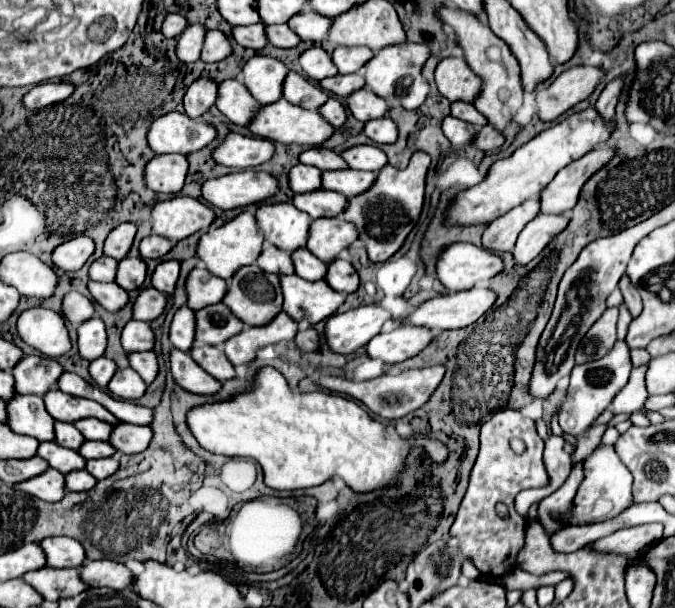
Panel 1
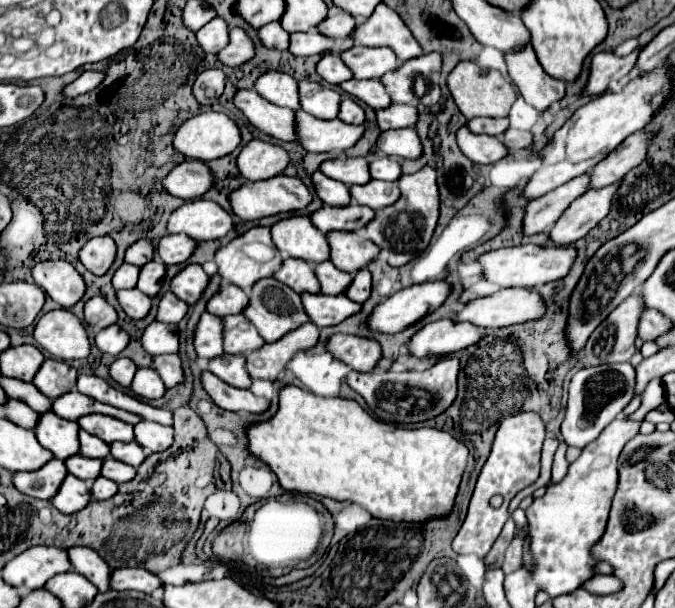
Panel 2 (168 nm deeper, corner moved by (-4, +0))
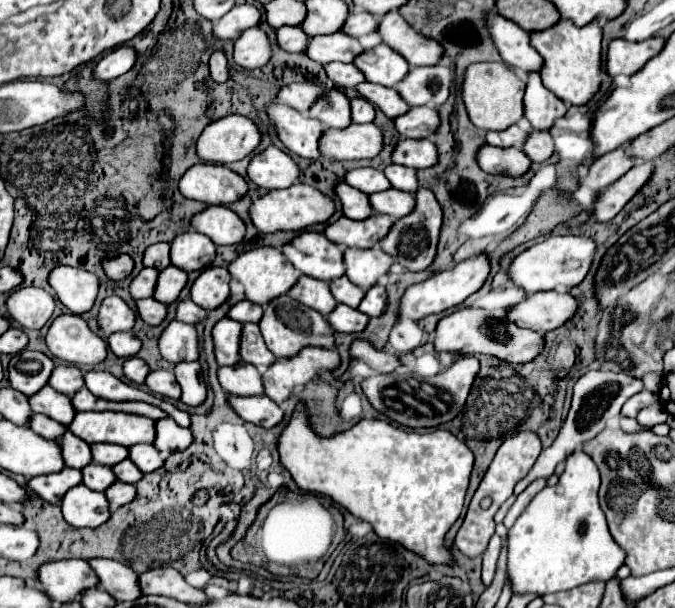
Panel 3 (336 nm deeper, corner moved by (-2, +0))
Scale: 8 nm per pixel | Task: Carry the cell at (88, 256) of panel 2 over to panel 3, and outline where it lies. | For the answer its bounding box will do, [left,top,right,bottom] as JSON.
[102,255,134,281]

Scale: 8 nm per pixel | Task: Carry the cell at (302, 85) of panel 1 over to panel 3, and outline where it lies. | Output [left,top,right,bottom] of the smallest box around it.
[306,89,350,127]

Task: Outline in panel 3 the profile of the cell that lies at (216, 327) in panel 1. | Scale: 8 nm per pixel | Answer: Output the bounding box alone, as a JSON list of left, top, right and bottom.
[240,323,274,369]

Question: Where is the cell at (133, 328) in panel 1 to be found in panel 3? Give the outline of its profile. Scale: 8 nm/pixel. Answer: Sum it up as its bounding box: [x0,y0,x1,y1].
[158,321,198,361]

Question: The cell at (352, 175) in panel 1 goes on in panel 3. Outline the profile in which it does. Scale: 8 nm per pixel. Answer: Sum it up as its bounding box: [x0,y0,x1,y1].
[368,187,414,219]

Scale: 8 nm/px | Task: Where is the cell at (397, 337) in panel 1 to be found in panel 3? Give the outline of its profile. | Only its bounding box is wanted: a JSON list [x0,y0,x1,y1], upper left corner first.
[434,309,544,363]

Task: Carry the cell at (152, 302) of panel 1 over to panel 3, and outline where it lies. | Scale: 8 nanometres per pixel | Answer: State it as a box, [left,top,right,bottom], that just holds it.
[176,299,206,323]

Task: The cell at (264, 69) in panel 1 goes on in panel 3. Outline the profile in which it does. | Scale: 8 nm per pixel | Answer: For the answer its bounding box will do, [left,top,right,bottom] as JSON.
[276,83,322,113]

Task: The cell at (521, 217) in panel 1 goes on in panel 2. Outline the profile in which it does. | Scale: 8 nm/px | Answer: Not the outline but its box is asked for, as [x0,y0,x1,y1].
[524,175,590,235]

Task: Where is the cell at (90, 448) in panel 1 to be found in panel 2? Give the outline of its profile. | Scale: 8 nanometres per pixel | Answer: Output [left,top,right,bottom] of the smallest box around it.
[112,441,146,467]

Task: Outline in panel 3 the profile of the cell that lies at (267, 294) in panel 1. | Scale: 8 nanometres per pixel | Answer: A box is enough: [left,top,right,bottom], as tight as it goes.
[260,295,334,357]

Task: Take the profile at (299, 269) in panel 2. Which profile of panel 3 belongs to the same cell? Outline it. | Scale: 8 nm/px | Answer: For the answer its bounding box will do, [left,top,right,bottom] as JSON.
[288,275,336,317]

